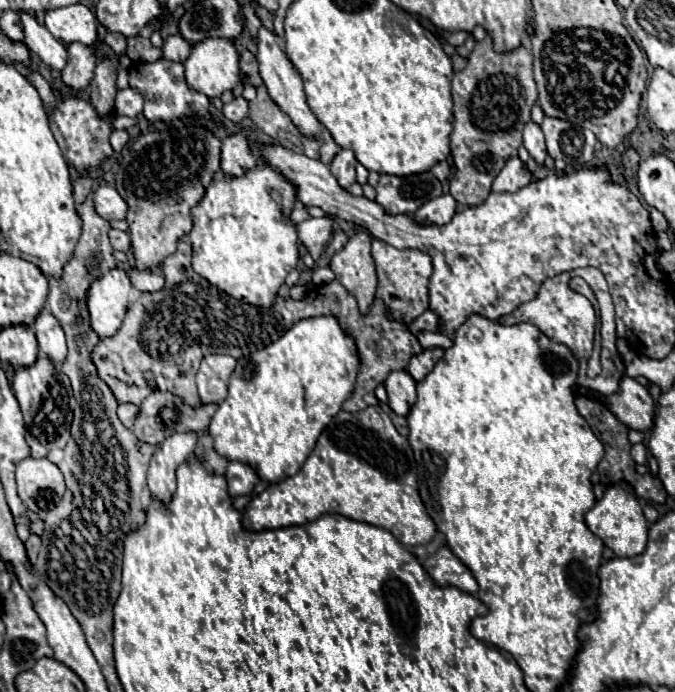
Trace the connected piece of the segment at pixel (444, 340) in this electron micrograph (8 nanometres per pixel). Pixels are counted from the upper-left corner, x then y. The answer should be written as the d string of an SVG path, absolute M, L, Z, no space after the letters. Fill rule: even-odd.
M422 331L416 337L424 349L433 347L448 349L454 343L452 339L439 332Z

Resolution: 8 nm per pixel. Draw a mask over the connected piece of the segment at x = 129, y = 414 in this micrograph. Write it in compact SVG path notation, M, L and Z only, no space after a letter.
M122 403L122 405L118 407L118 417L120 417L120 421L122 421L126 427L132 427L134 421L136 421L138 411L140 411L138 405L126 405L126 403Z

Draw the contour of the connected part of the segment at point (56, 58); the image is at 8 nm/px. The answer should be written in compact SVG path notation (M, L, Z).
M20 13L20 19L24 25L24 33L26 33L24 43L28 45L28 49L36 53L48 67L62 71L68 61L66 47L58 39L54 39L46 27L38 25L38 21L32 15Z

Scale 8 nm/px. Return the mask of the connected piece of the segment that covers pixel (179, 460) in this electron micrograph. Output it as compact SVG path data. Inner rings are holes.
M174 433L154 453L148 469L148 489L154 499L170 503L176 489L176 469L194 453L196 433Z

